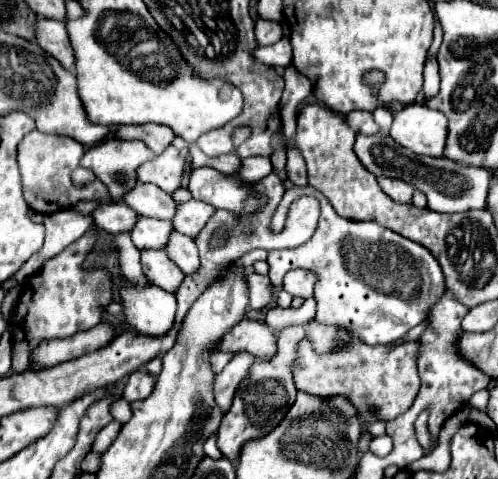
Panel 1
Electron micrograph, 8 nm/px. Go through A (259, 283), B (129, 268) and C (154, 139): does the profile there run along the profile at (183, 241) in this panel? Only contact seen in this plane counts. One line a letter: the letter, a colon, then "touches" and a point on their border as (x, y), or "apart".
A: apart
B: apart
C: apart

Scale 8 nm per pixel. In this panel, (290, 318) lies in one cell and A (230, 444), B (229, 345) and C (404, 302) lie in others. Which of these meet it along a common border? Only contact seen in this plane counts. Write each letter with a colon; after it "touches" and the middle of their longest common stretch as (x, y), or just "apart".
A: touches (291, 326)
B: touches (269, 328)
C: touches (316, 306)

